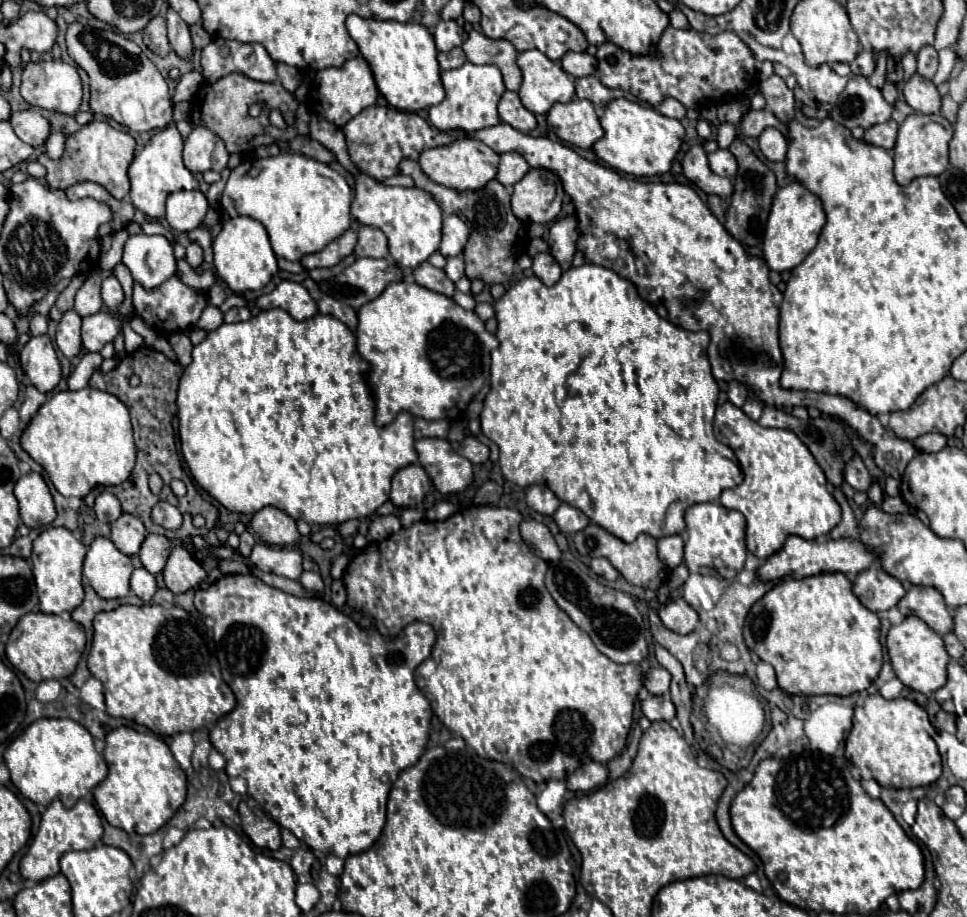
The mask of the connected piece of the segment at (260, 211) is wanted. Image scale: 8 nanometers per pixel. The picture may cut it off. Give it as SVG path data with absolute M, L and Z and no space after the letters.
M282 152L272 158L254 158L242 162L238 168L230 172L224 194L226 194L222 204L224 212L228 212L230 216L250 216L262 222L268 230L274 254L286 260L300 260L304 254L324 250L334 238L344 234L352 224L350 202L353 199L353 190L344 180L344 176L332 170L328 164L306 158L302 154Z

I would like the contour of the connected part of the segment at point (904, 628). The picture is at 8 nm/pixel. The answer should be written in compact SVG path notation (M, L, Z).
M906 616L904 622L888 630L886 650L890 664L904 686L922 694L930 694L946 684L946 664L950 656L946 654L942 638L934 630L930 630L918 616Z

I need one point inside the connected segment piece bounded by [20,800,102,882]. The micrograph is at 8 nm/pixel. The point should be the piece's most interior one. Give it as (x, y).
(61, 829)

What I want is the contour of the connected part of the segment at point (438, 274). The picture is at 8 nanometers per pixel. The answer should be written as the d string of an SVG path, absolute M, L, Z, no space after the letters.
M424 262L422 266L418 266L412 274L414 274L414 280L420 286L424 286L424 288L428 288L432 292L438 292L438 294L444 294L444 296L452 296L454 294L454 282L450 282L446 278L444 270L434 268L428 262Z

